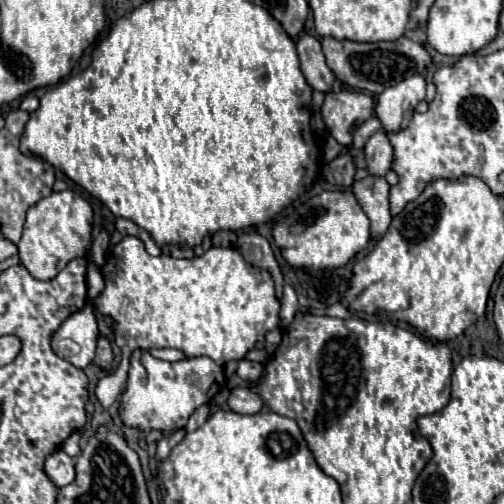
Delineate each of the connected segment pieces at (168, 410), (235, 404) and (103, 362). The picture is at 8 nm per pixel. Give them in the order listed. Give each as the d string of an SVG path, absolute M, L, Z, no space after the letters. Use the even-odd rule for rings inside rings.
M137 349L131 355L131 369L121 395L119 415L127 427L135 427L145 433L151 429L157 429L163 433L175 431L185 427L191 413L197 407L209 403L215 397L215 393L219 393L223 387L225 387L223 367L219 367L207 357L169 363L153 357L145 349ZM137 361L139 361L139 367L137 367Z
M249 387L233 389L227 403L235 413L243 413L243 415L255 415L263 409L261 397L255 391L251 391Z
M99 337L95 363L99 363L103 369L107 369L107 367L111 365L111 359L113 359L113 355L111 355L111 345L109 345L109 341L107 341L107 339L103 339L103 337Z

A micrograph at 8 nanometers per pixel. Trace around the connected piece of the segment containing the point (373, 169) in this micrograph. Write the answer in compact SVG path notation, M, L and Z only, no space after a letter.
M377 131L365 143L365 161L371 175L385 177L393 167L393 145L389 143L385 131Z

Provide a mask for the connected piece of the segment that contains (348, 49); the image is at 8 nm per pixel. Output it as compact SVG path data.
M323 37L321 45L327 57L329 69L351 89L369 91L371 95L379 95L385 87L391 87L415 73L421 73L431 63L431 57L427 55L427 51L419 43L407 37L401 37L391 43L385 43L385 41L383 43L353 43L347 39Z

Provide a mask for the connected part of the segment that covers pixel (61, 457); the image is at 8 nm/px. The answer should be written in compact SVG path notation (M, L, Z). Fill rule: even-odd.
M59 449L47 457L45 473L57 487L65 487L75 479L75 461Z

